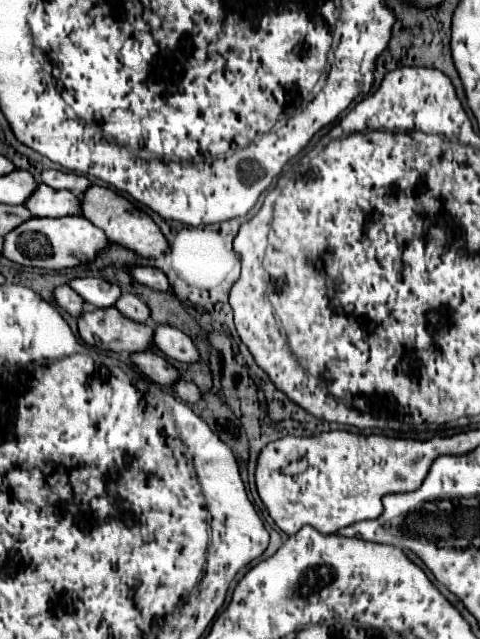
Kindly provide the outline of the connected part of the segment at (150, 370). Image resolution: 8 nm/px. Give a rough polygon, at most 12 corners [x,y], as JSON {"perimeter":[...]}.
{"perimeter":[[152,351],[130,359],[154,383],[172,387],[178,369]]}

